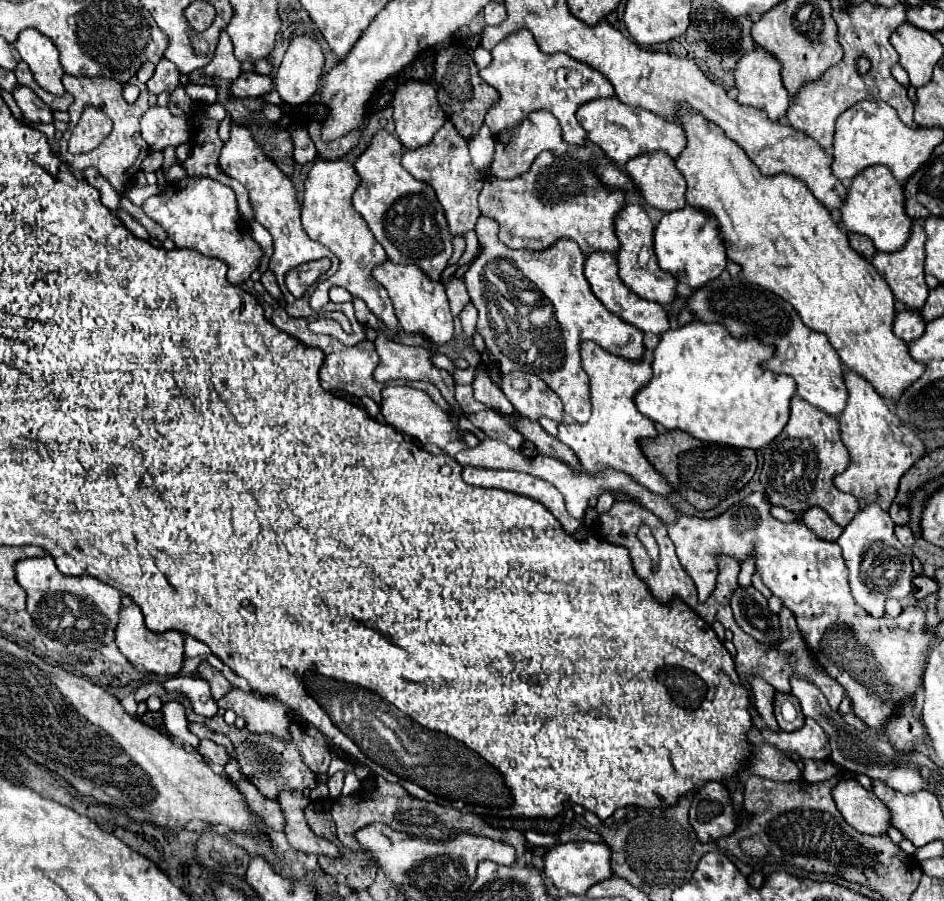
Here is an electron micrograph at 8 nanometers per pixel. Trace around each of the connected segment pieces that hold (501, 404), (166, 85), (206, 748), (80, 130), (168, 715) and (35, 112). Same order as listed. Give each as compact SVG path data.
M484 366L476 368L476 378L472 382L472 388L474 388L474 398L478 402L486 404L488 408L504 412L504 414L512 414L514 412L514 406L510 406L508 398L502 394L502 390L488 378Z
M163 57L156 65L154 75L148 80L146 86L154 94L160 94L160 92L170 94L180 85L180 75L176 65Z
M208 742L208 744L200 744L200 750L198 750L202 756L208 756L214 764L218 764L218 766L224 766L226 764L226 760L228 760L228 756L226 756L226 750L222 748L222 746L216 746L216 744L212 744L212 742Z
M88 106L84 110L78 126L74 128L68 150L72 154L86 154L86 152L90 152L99 146L111 131L111 120L104 116L100 110Z
M166 702L160 712L162 712L164 725L170 730L170 734L174 734L184 744L188 744L196 750L200 740L188 730L188 720L186 720L184 706L180 702Z
M20 86L20 88L16 88L12 92L12 96L14 96L16 104L20 106L24 118L28 118L30 122L34 122L34 124L38 124L38 122L46 122L46 124L54 122L52 110L30 88Z

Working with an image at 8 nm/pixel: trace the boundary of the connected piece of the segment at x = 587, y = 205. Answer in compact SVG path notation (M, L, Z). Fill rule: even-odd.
M542 152L532 168L512 180L502 180L494 176L484 178L484 188L480 192L480 212L486 218L498 222L500 232L498 238L508 248L530 248L530 250L544 250L558 238L572 238L578 242L580 250L590 256L592 252L616 252L618 238L614 238L614 216L624 206L624 192L622 190L608 190L598 182L598 178L584 166L582 162L574 162L570 158L556 158L552 152Z

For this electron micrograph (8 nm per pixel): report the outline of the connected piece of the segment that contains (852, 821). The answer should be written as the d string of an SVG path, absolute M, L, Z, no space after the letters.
M854 778L838 782L832 790L834 802L844 820L862 834L886 834L890 828L890 810L872 794L862 788Z

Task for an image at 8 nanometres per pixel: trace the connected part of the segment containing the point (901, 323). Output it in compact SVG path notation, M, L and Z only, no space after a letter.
M902 310L894 318L894 334L900 340L904 340L906 344L916 340L916 338L920 338L922 332L924 332L924 326L926 326L924 320L914 310Z

